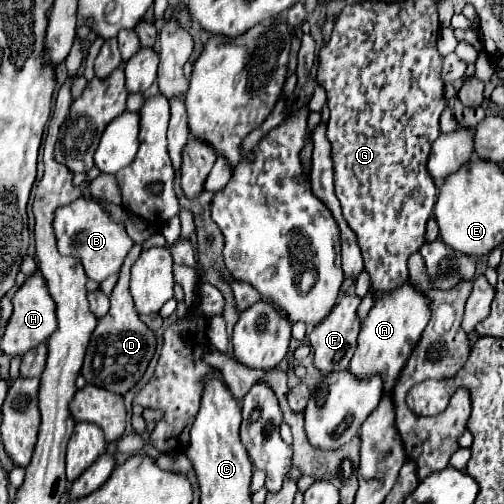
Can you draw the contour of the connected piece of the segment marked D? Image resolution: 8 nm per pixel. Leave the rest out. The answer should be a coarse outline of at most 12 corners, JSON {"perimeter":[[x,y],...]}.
{"perimeter":[[135,216],[137,244],[121,266],[111,308],[93,330],[81,374],[125,394],[155,354],[155,334],[139,320],[129,272],[151,228]]}

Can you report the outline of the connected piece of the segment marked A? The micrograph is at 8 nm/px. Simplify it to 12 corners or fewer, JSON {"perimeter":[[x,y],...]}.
{"perimeter":[[411,282],[377,296],[349,372],[391,390],[431,318]]}

